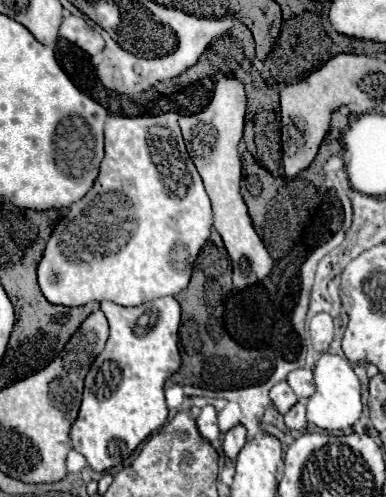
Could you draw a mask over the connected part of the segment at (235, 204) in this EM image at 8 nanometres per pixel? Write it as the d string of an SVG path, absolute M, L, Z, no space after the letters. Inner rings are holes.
M220 75L216 81L212 103L198 115L182 115L180 129L186 141L186 149L204 181L206 193L212 201L214 209L214 227L220 233L224 247L232 259L234 269L234 287L240 291L260 279L264 279L272 271L272 257L260 241L258 233L252 227L248 217L246 203L240 197L240 179L242 165L238 155L238 143L242 141L244 131L244 115L246 115L246 95L244 85L230 75Z

